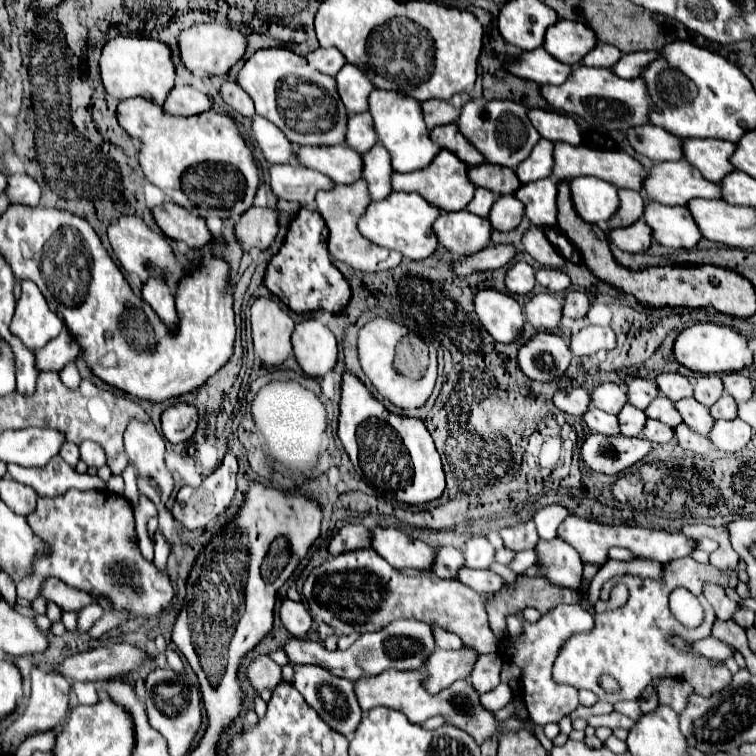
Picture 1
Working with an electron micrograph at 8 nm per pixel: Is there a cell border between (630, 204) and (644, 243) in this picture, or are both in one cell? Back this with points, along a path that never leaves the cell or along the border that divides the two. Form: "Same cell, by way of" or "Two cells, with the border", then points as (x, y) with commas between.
Two cells, with the border (607, 235), (612, 230), (615, 229), (629, 228), (631, 225), (633, 225), (633, 223), (636, 223), (637, 221), (639, 221), (639, 219), (642, 218)

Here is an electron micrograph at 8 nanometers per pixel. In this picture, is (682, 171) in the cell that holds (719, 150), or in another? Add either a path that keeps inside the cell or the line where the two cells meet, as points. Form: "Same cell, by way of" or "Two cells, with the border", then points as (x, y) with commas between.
Two cells, with the border (684, 158), (691, 165), (693, 165), (693, 167), (696, 167), (703, 174), (703, 177), (705, 177), (705, 179), (708, 179), (713, 183), (719, 184)

